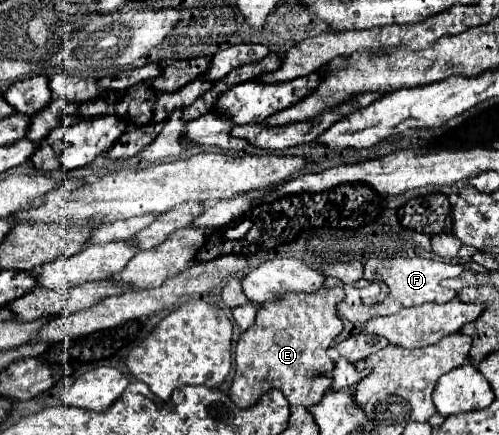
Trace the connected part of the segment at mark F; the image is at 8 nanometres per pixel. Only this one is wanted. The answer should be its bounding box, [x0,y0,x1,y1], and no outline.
[338,257,464,323]

